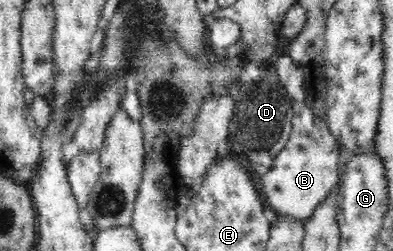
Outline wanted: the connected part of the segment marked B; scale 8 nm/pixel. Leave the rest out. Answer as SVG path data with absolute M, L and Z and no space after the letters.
M293 100L292 107L292 127L289 141L286 143L282 152L276 157L273 167L268 170L260 179L262 181L262 194L265 195L266 203L273 209L273 214L282 214L305 221L313 214L315 207L328 199L330 191L336 187L336 183L341 181L339 175L340 167L340 143L332 136L329 131L327 121L322 121L314 114L312 108L304 102L300 103Z

